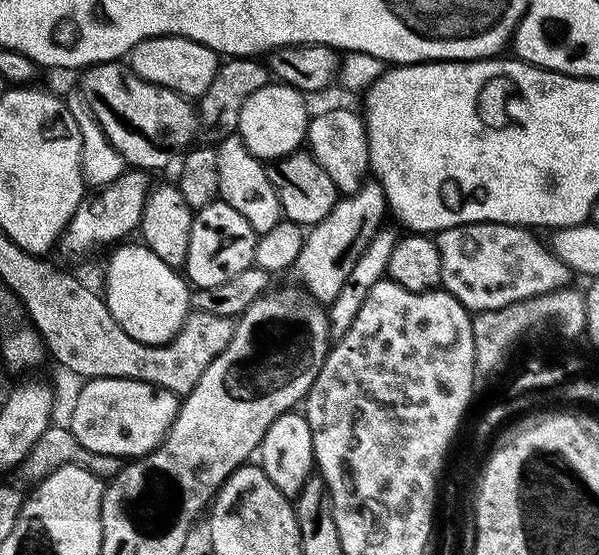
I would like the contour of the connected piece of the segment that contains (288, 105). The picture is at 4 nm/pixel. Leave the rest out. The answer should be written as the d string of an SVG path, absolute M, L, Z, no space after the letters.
M270 82L257 93L250 94L249 100L242 106L237 128L247 148L265 162L297 151L305 143L308 133L310 111L305 100L305 95L296 88L279 82Z

